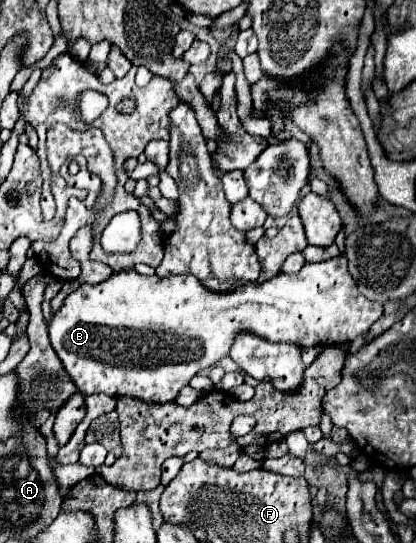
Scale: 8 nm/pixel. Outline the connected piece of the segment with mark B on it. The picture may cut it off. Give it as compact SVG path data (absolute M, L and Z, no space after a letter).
M338 255L334 259L328 259L328 261L320 261L320 263L306 263L298 273L294 275L276 275L264 283L244 283L232 291L208 291L208 287L204 287L194 275L172 275L172 277L144 277L140 275L138 271L134 269L128 269L128 271L118 271L118 273L112 273L112 277L108 277L106 281L98 283L98 285L80 285L74 293L70 293L64 301L64 305L60 307L60 311L54 313L52 321L48 323L48 335L50 335L50 343L54 347L54 351L58 353L66 373L72 377L74 385L80 387L80 391L84 395L94 395L94 393L106 393L106 395L112 395L112 397L122 397L122 395L128 395L128 397L136 397L136 399L142 399L142 401L148 401L148 403L168 403L168 401L174 401L178 391L188 385L188 381L202 369L208 369L212 365L216 365L222 357L228 357L228 351L232 347L232 339L236 339L238 333L252 333L252 335L262 335L262 339L268 339L272 343L296 343L296 347L302 347L302 349L308 349L308 347L324 347L324 345L344 345L344 343L352 343L356 337L364 335L370 325L380 319L382 315L382 305L380 303L372 303L368 301L364 295L360 295L360 291L356 289L356 283L352 281L348 269L346 269L346 257L344 255Z

